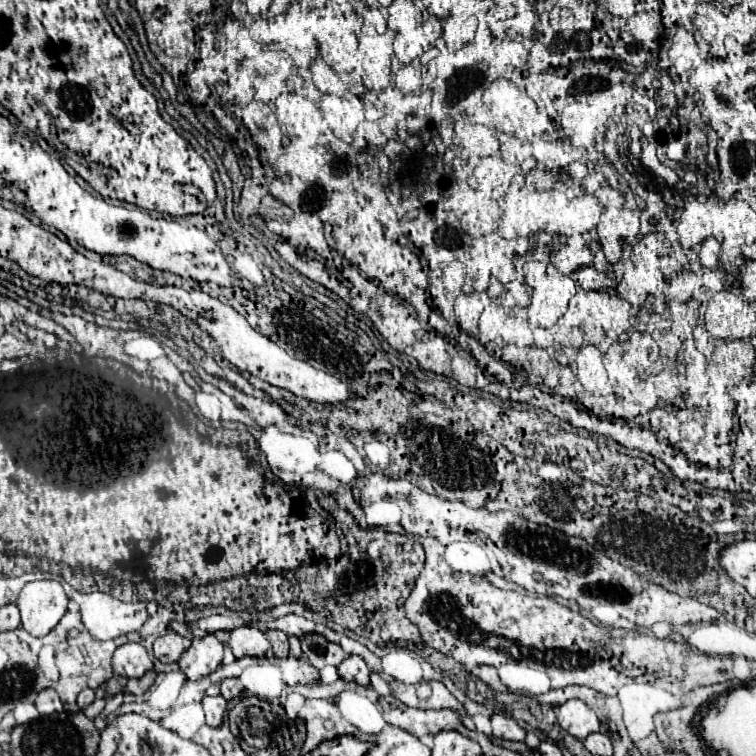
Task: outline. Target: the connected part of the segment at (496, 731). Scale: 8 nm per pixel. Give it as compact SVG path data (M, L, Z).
M492 715L492 737L508 741L524 741L526 731L508 715Z

